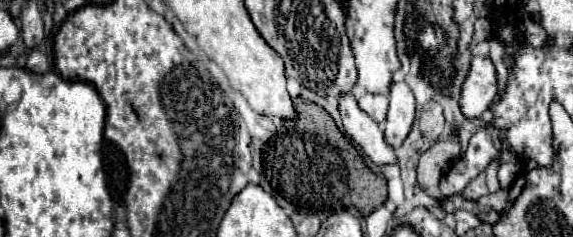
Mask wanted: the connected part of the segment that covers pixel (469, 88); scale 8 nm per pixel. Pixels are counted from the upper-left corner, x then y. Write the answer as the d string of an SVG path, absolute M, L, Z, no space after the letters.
M474 56L470 74L462 88L460 106L468 118L478 118L490 106L494 96L498 94L496 84L496 68L490 56Z

